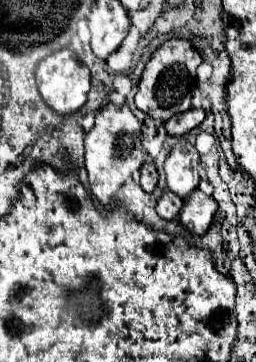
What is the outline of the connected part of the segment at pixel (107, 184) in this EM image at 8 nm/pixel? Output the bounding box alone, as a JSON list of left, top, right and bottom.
[85,104,157,204]

